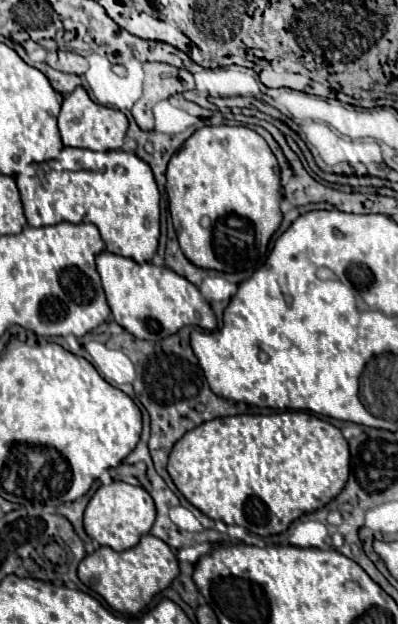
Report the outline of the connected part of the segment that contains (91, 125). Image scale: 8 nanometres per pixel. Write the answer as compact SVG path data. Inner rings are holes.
M77 87L71 95L63 99L61 113L59 113L59 131L61 131L63 145L67 147L83 147L91 151L113 151L113 149L121 149L123 145L123 137L127 131L127 117L117 109L97 105L95 101L91 101L91 97L83 87Z

